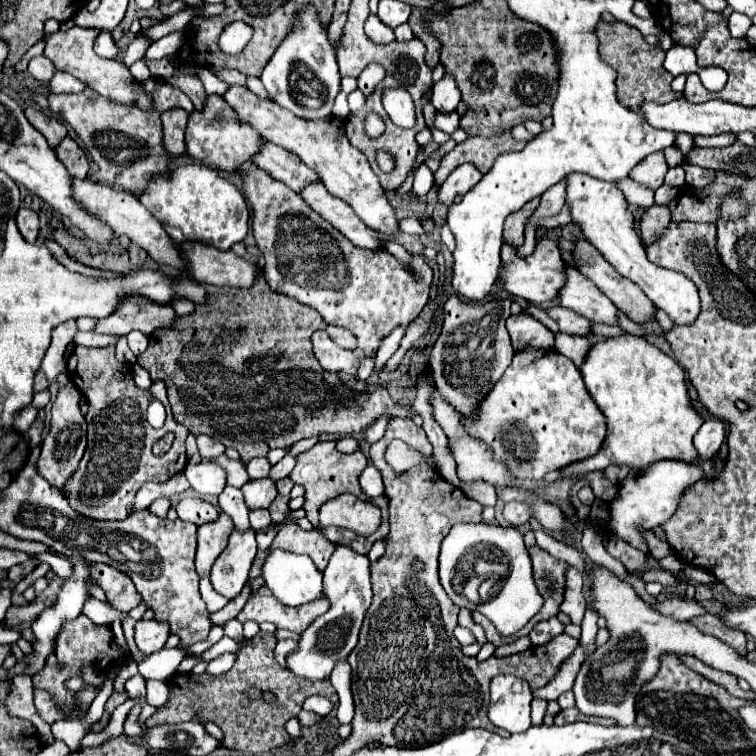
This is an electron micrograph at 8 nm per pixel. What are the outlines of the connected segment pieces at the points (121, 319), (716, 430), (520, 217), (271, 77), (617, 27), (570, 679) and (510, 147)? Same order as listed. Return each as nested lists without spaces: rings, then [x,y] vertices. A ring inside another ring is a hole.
[[[133,296],[133,300],[125,300],[113,316],[97,320],[93,330],[119,336],[125,336],[131,330],[141,330],[149,336],[155,328],[169,328],[173,320],[175,312],[169,304],[149,304],[149,300],[141,300],[141,296]]]
[[[709,418],[699,428],[699,432],[695,434],[695,440],[693,440],[697,454],[699,454],[699,460],[709,462],[717,454],[717,450],[721,448],[723,438],[725,438],[725,424],[717,418]]]
[[[539,198],[529,200],[529,204],[525,204],[519,212],[515,212],[513,216],[509,216],[509,236],[503,236],[505,242],[513,244],[513,246],[521,246],[523,244],[523,230],[525,230],[525,222],[527,218],[533,214],[533,210],[539,206]]]
[[[315,8],[301,10],[297,30],[281,42],[277,54],[273,54],[269,64],[263,68],[261,82],[269,98],[303,120],[323,120],[325,116],[331,116],[333,102],[339,92],[339,80],[341,76],[337,58],[333,46],[327,40],[327,30],[319,24]]]
[[[615,20],[613,24],[599,22],[595,28],[595,36],[599,38],[601,60],[605,60],[605,64],[615,68],[615,72],[617,72],[617,88],[619,88],[621,106],[625,106],[631,112],[641,116],[641,104],[647,104],[647,102],[665,104],[675,98],[685,98],[683,92],[673,92],[673,88],[671,88],[673,78],[663,68],[665,52],[647,44],[645,36],[637,28],[633,28],[625,22],[619,22],[619,20]]]
[[[577,646],[577,650],[573,652],[573,656],[569,658],[569,662],[559,668],[559,672],[555,674],[555,678],[547,686],[543,686],[539,690],[533,690],[533,698],[541,698],[541,700],[551,702],[551,700],[557,700],[563,692],[571,690],[573,682],[575,682],[575,676],[579,672],[581,660],[583,660],[583,650],[581,650],[581,646]]]
[[[503,132],[493,138],[483,136],[469,136],[465,142],[459,142],[451,152],[441,158],[441,166],[435,174],[435,185],[440,186],[459,164],[473,162],[478,170],[485,174],[497,160],[497,156],[505,152],[513,152],[515,148],[523,148],[525,142],[515,142],[511,132]]]

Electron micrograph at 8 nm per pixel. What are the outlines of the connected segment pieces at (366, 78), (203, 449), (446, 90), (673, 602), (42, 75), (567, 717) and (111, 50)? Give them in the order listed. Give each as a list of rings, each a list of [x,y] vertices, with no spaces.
[[[369,64],[357,78],[359,82],[359,90],[365,94],[365,96],[371,96],[377,88],[377,84],[381,84],[385,78],[385,70],[379,66],[379,64]]]
[[[205,434],[197,436],[197,446],[199,446],[199,454],[203,460],[213,460],[225,452],[225,446],[221,442],[215,442]]]
[[[445,74],[439,82],[433,84],[431,104],[435,106],[437,112],[441,112],[441,114],[455,112],[459,102],[461,102],[461,90],[457,88],[457,82],[453,80],[453,76]]]
[[[671,596],[663,602],[653,602],[649,606],[657,608],[657,612],[661,612],[663,616],[673,616],[675,620],[689,620],[693,616],[705,614],[705,610],[695,600],[683,600],[677,596]]]
[[[37,56],[37,58],[33,58],[33,60],[29,62],[29,74],[31,74],[33,78],[41,80],[41,82],[49,82],[55,72],[57,72],[57,70],[55,70],[53,62],[51,62],[49,58],[45,58],[45,56]]]
[[[569,708],[569,710],[561,710],[557,716],[555,716],[555,724],[557,726],[563,726],[563,724],[571,724],[571,722],[579,722],[583,720],[585,716],[577,710],[577,708]]]
[[[101,32],[101,34],[97,36],[93,49],[97,56],[101,56],[101,58],[111,58],[111,60],[115,60],[115,58],[121,56],[121,48],[117,46],[117,42],[113,40],[113,36],[111,36],[109,32]]]

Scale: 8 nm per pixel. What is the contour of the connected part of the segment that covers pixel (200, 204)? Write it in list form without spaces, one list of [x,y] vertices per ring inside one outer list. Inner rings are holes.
[[[201,164],[177,166],[169,178],[155,176],[145,196],[141,196],[141,204],[161,220],[167,234],[177,244],[195,240],[219,250],[229,250],[233,244],[241,242],[249,230],[249,208],[239,188],[219,176],[217,170]]]

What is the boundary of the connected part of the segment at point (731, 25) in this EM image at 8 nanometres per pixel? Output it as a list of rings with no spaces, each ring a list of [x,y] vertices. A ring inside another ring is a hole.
[[[733,12],[727,20],[727,28],[733,38],[743,38],[749,26],[751,26],[751,18],[747,18],[745,14],[739,14],[739,12]]]

